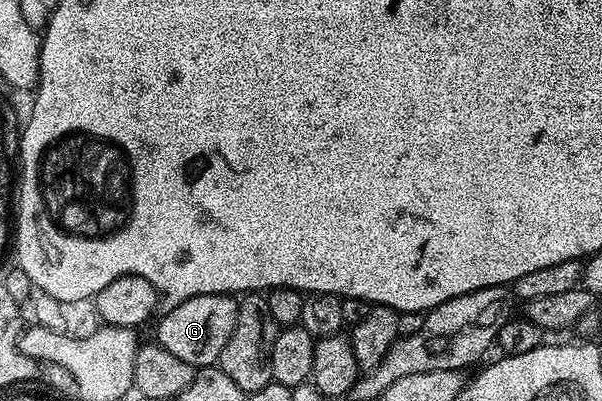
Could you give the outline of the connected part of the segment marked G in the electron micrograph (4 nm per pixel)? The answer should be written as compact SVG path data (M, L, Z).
M214 293L213 295L197 295L193 299L185 299L179 305L171 305L163 318L160 316L159 337L157 344L165 347L165 351L173 351L177 359L196 367L211 367L216 364L225 347L229 343L229 335L233 335L233 327L237 323L239 302L230 293Z

